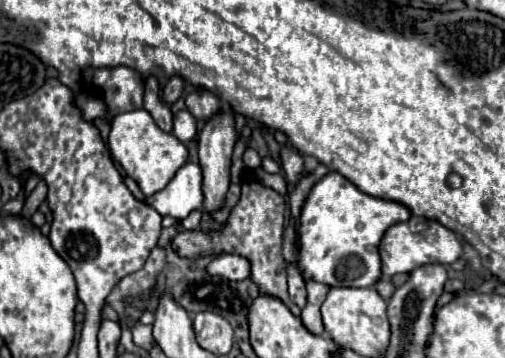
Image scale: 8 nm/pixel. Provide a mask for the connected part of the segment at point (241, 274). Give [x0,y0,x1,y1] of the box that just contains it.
[209,254,251,280]

